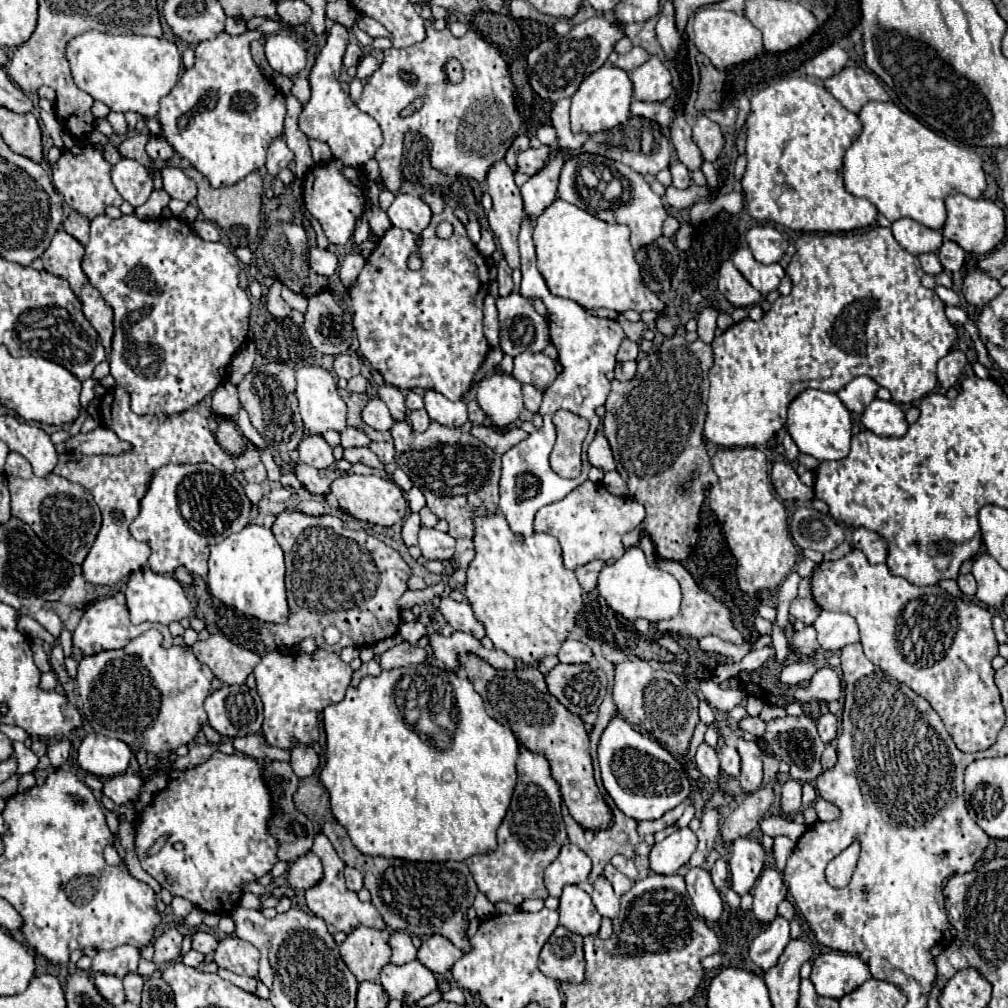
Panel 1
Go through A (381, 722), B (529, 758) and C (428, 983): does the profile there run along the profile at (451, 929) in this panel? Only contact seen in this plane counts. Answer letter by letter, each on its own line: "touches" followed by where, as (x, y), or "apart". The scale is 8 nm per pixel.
A: touches (391, 857)
B: touches (472, 876)
C: apart

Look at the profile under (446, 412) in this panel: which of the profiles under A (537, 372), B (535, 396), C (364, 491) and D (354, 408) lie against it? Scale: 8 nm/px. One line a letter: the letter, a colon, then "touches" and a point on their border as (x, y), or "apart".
A: apart
B: apart
C: apart
D: apart

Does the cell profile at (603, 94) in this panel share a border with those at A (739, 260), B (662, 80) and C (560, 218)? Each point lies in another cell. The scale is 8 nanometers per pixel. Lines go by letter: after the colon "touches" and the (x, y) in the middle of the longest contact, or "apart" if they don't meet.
A: apart
B: touches (632, 84)
C: apart

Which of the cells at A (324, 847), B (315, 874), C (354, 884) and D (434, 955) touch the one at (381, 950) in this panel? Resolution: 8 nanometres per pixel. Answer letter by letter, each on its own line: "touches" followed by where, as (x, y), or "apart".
A: touches (366, 926)
B: apart
C: apart
D: apart

